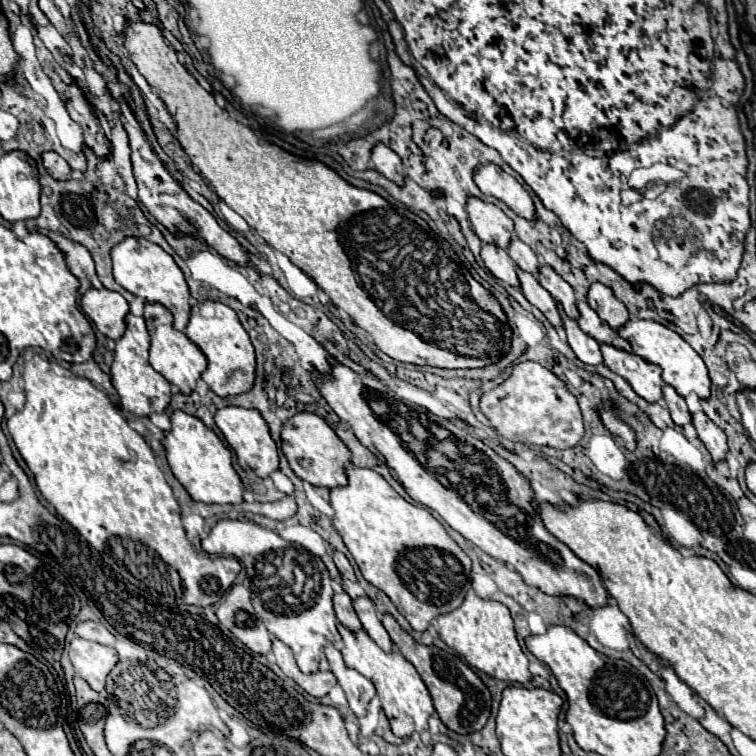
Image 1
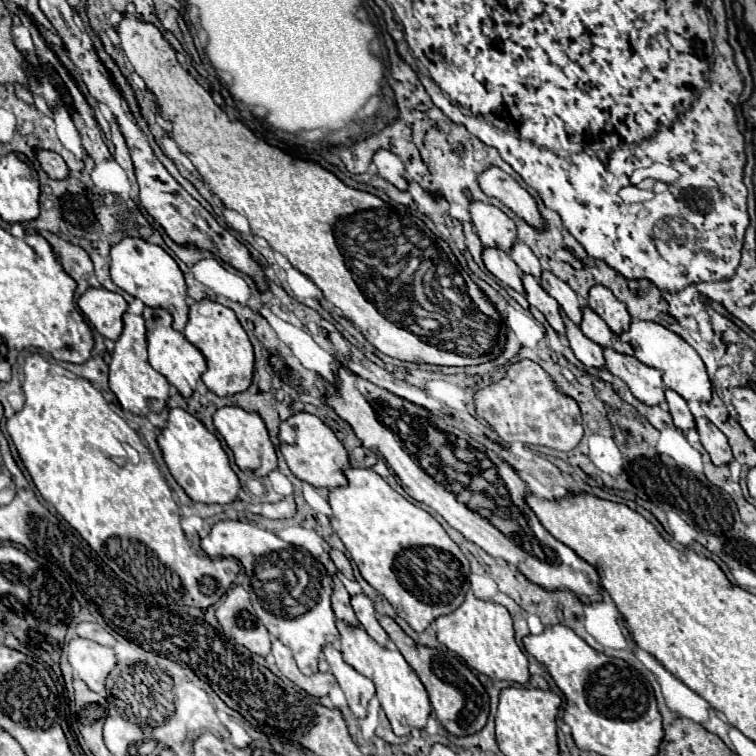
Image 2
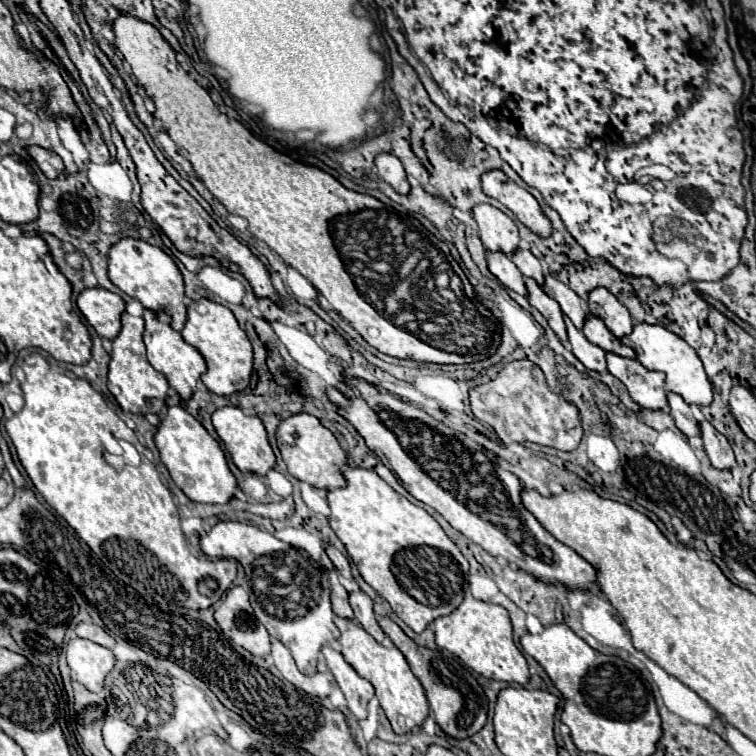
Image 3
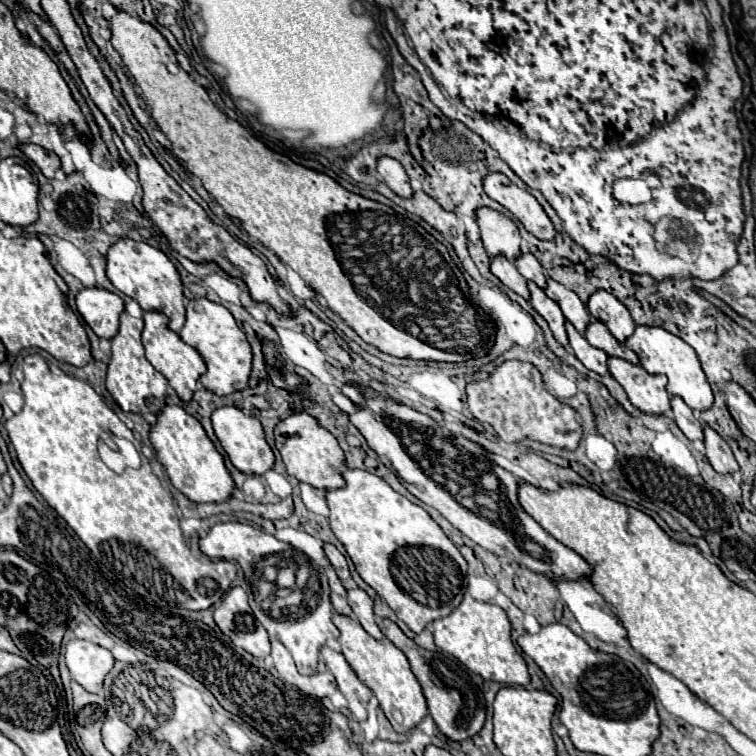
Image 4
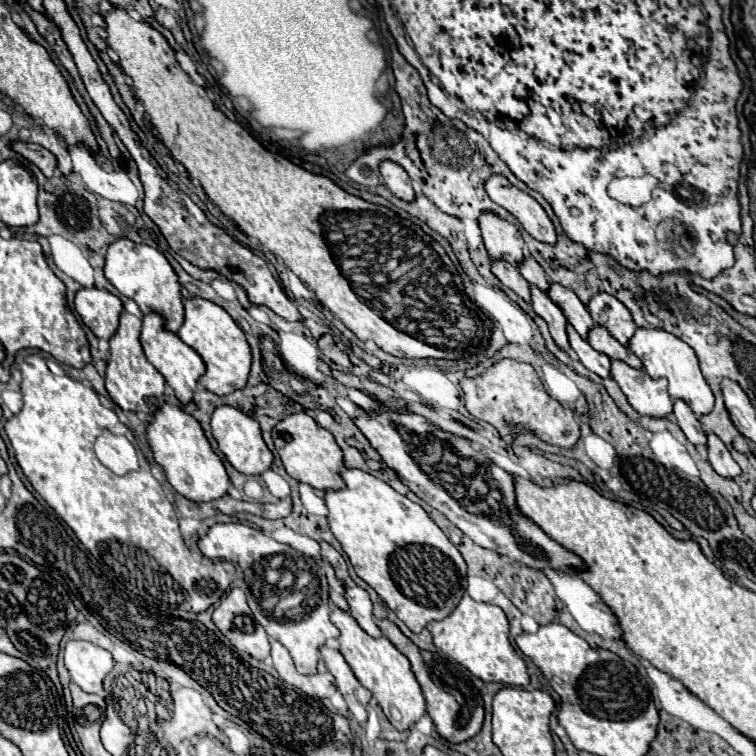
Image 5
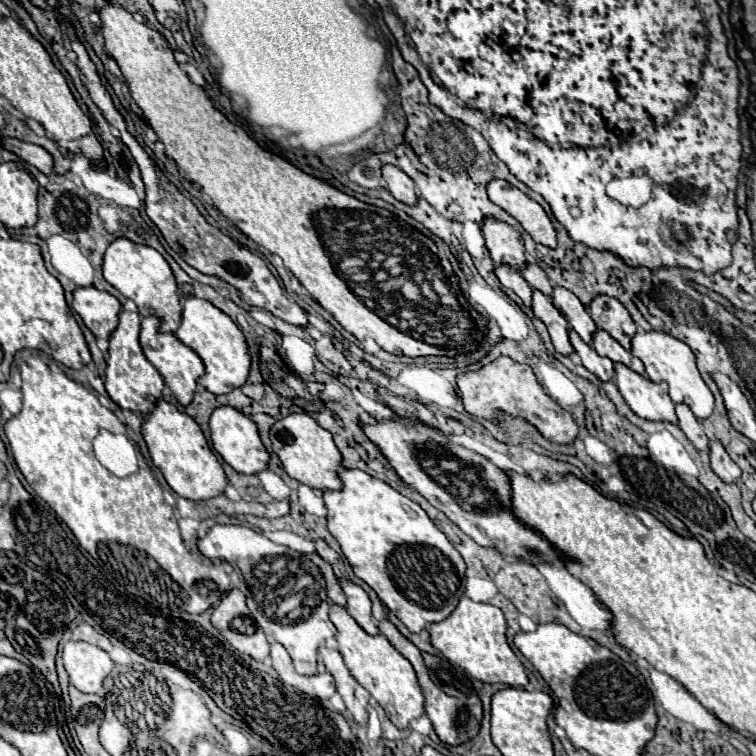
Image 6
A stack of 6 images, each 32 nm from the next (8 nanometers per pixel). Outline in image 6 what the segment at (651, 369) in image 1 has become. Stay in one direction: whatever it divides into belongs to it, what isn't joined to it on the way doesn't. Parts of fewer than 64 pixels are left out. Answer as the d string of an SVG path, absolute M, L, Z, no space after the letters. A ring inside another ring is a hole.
M614 364L614 380L628 406L646 420L676 422L674 402L668 396L666 382L654 384L648 376L640 376L624 364Z

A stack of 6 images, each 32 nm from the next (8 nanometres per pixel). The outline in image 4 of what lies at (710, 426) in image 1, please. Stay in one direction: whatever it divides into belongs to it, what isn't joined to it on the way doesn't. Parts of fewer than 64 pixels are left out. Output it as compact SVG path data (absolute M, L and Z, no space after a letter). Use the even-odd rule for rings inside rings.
M704 426L704 446L706 446L706 458L716 472L732 474L738 470L738 464L734 460L734 454L728 442L710 426Z

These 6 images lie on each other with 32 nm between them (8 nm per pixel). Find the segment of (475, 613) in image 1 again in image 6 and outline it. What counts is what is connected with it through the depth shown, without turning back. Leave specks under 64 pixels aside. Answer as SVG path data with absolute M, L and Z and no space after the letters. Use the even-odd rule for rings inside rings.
M462 596L456 610L442 622L428 626L434 648L438 648L452 664L464 668L472 678L482 682L500 682L514 688L524 688L528 684L526 668L514 654L506 640L506 618L504 612L492 604L480 604Z

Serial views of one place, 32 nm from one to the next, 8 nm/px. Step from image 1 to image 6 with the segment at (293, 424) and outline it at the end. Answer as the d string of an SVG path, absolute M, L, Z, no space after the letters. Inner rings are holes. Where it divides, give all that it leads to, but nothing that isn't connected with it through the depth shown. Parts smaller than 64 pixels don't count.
M306 412L288 414L286 418L278 420L272 426L270 440L272 440L274 452L282 460L282 466L290 478L294 478L300 484L306 484L310 488L316 488L316 490L340 490L342 488L342 480L338 478L342 454L338 452L330 432L326 432L322 426L318 426L312 416L308 416Z

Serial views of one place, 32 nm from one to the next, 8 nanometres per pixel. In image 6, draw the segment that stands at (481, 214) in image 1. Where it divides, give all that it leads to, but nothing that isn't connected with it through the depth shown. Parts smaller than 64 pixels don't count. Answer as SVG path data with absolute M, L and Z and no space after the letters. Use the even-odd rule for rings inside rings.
M482 220L482 234L494 264L510 264L514 268L526 264L524 242L514 226L500 220Z

